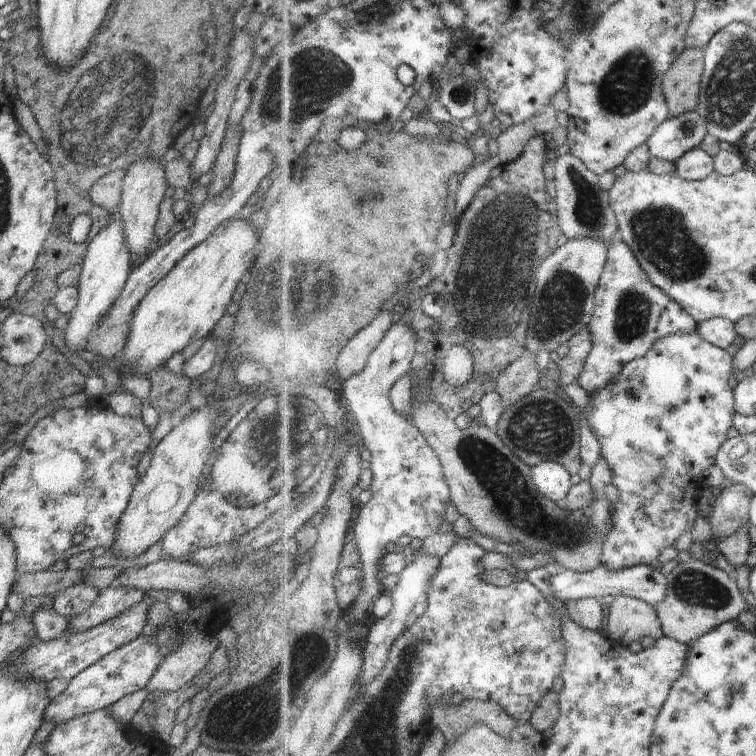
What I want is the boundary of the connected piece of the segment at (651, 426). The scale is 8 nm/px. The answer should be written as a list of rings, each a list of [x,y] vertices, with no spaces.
[[[696,331],[659,340],[646,356],[629,363],[616,382],[598,394],[590,395],[585,410],[602,443],[603,456],[612,469],[613,484],[620,490],[613,526],[604,544],[603,565],[606,568],[622,570],[638,565],[659,566],[662,551],[676,546],[680,536],[694,530],[700,518],[696,500],[698,484],[690,472],[694,472],[696,464],[704,464],[706,456],[708,468],[717,464],[718,454],[728,440],[736,416],[732,391],[735,371],[735,356]]]

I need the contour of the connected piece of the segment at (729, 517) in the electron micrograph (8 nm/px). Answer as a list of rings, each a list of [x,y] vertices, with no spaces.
[[[734,484],[725,488],[711,510],[710,521],[714,541],[719,544],[734,532],[751,526],[751,504],[754,495],[744,485]]]

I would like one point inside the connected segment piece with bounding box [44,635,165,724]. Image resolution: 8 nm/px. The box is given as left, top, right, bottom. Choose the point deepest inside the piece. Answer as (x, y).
(128, 669)

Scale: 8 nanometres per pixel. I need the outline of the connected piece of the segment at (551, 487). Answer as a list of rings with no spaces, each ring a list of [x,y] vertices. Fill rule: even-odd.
[[[544,461],[534,467],[534,480],[546,496],[555,503],[564,503],[569,498],[572,487],[572,474],[558,462]]]

